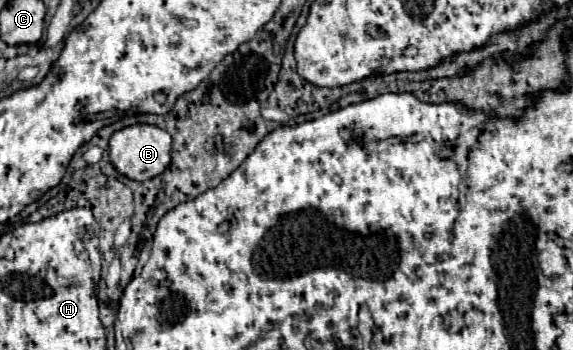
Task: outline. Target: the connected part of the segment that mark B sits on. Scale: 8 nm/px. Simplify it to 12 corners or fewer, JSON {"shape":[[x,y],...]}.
{"shape":[[154,125],[110,137],[110,161],[134,181],[160,175],[172,137]]}

